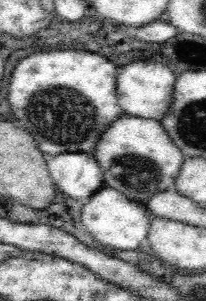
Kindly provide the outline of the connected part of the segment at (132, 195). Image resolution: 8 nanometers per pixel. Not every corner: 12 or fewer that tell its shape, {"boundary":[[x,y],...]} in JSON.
{"boundary":[[121,116],[93,152],[103,184],[145,204],[183,153],[157,120]]}

